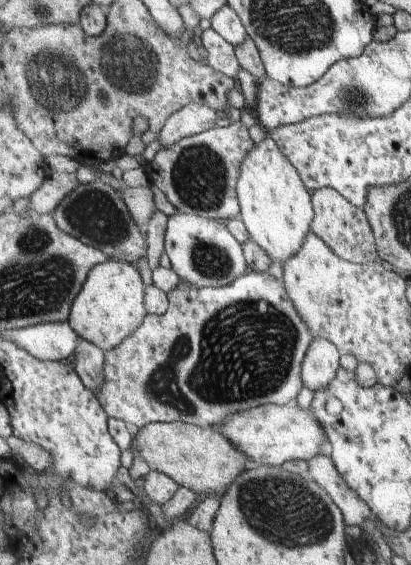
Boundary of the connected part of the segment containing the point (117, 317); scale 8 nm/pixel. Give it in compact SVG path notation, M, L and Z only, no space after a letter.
M109 258L95 265L89 272L80 295L73 302L68 322L83 339L95 343L104 351L115 349L125 341L125 337L135 333L148 316L145 305L146 288L141 273L132 263Z

